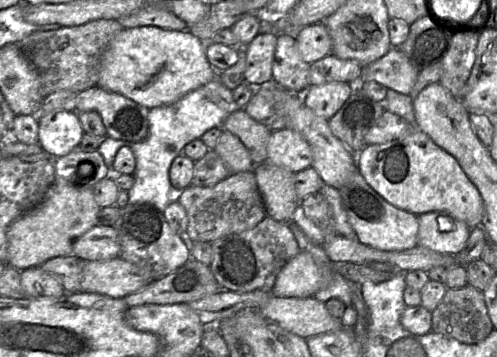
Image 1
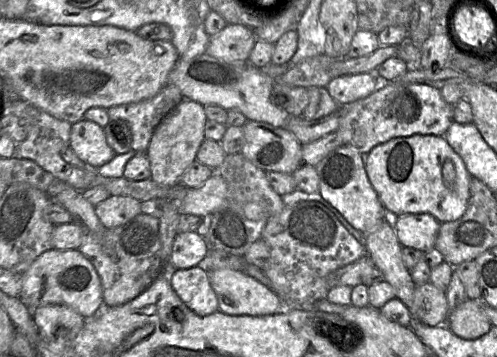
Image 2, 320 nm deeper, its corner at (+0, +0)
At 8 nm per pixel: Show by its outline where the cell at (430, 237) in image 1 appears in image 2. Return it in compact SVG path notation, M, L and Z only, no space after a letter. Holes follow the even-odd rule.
M405 214L393 217L394 230L402 247L426 253L435 246L441 223L431 214Z

